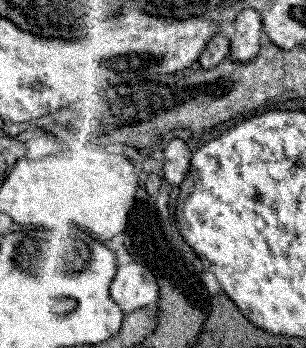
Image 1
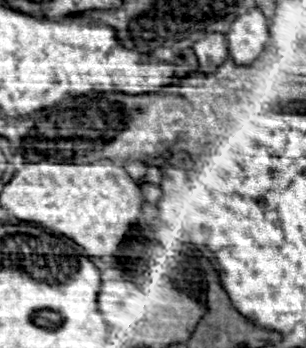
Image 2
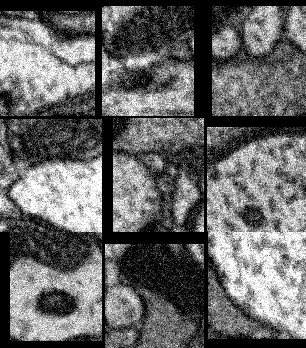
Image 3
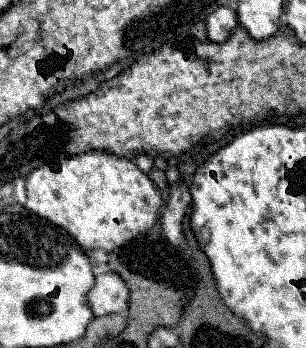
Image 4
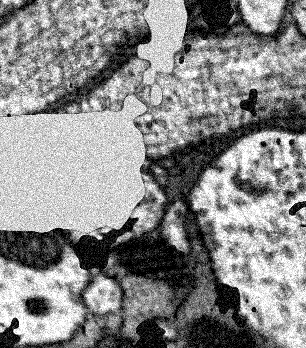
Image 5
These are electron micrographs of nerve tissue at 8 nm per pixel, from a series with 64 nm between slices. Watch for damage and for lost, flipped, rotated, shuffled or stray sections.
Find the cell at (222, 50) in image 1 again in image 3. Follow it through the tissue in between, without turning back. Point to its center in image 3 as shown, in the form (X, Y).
(223, 44)

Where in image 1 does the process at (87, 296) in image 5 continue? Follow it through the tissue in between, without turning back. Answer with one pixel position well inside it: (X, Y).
(134, 288)

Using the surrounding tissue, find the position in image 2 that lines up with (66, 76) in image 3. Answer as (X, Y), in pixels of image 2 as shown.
(69, 73)

